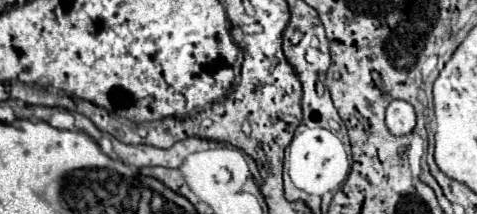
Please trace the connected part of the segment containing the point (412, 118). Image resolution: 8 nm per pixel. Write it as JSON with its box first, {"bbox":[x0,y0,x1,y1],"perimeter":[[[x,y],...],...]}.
{"bbox":[386,101,416,135],"perimeter":[[[392,101],[386,109],[386,125],[392,135],[408,135],[416,125],[416,111],[406,101]]]}

